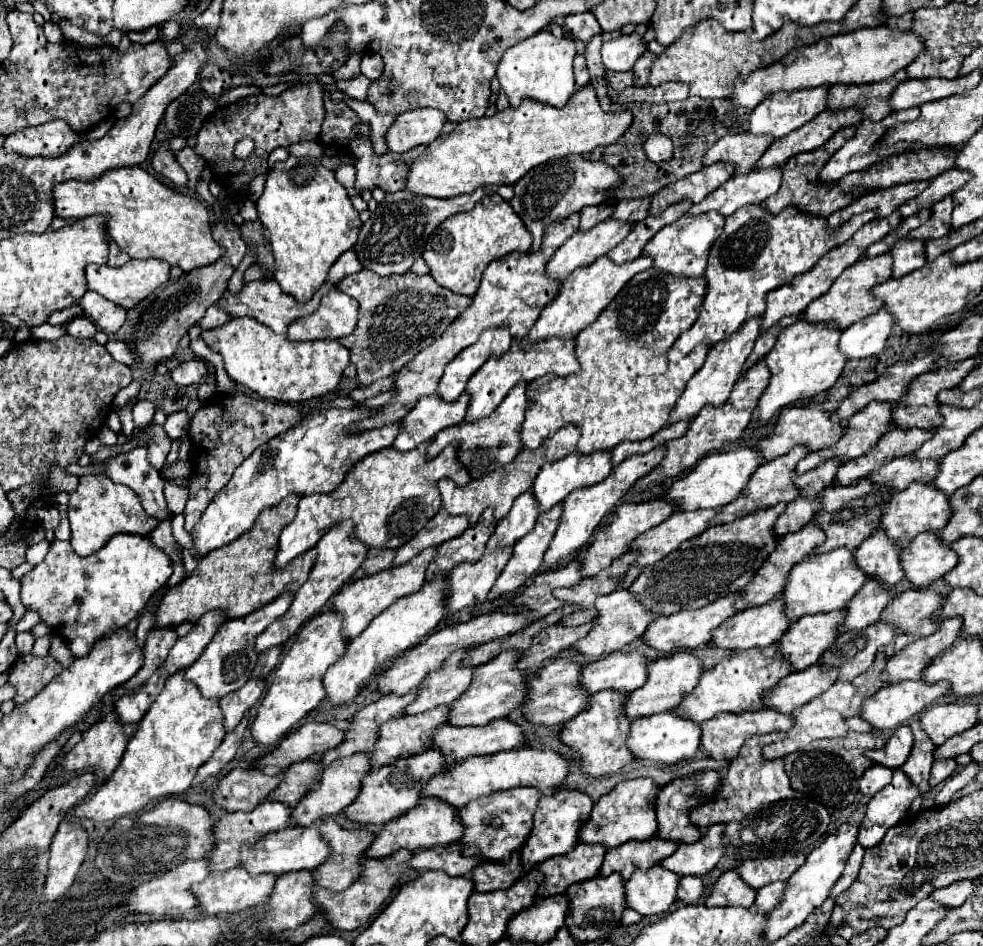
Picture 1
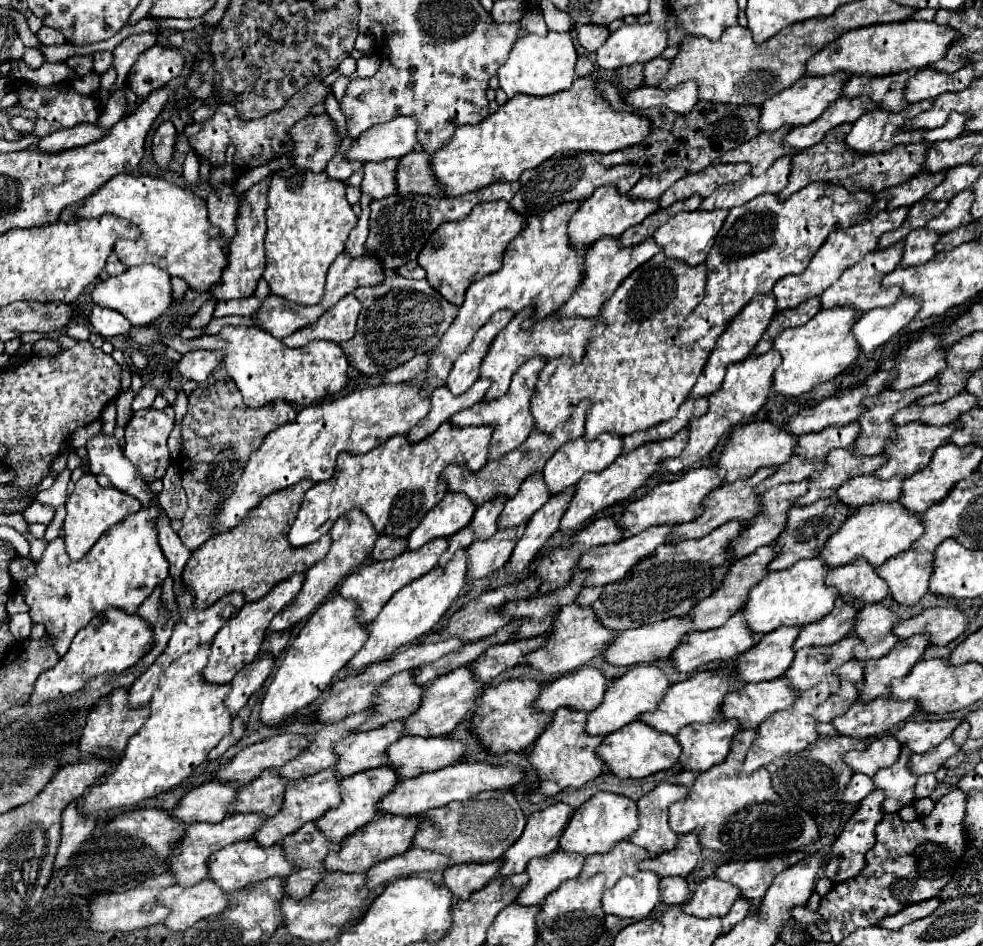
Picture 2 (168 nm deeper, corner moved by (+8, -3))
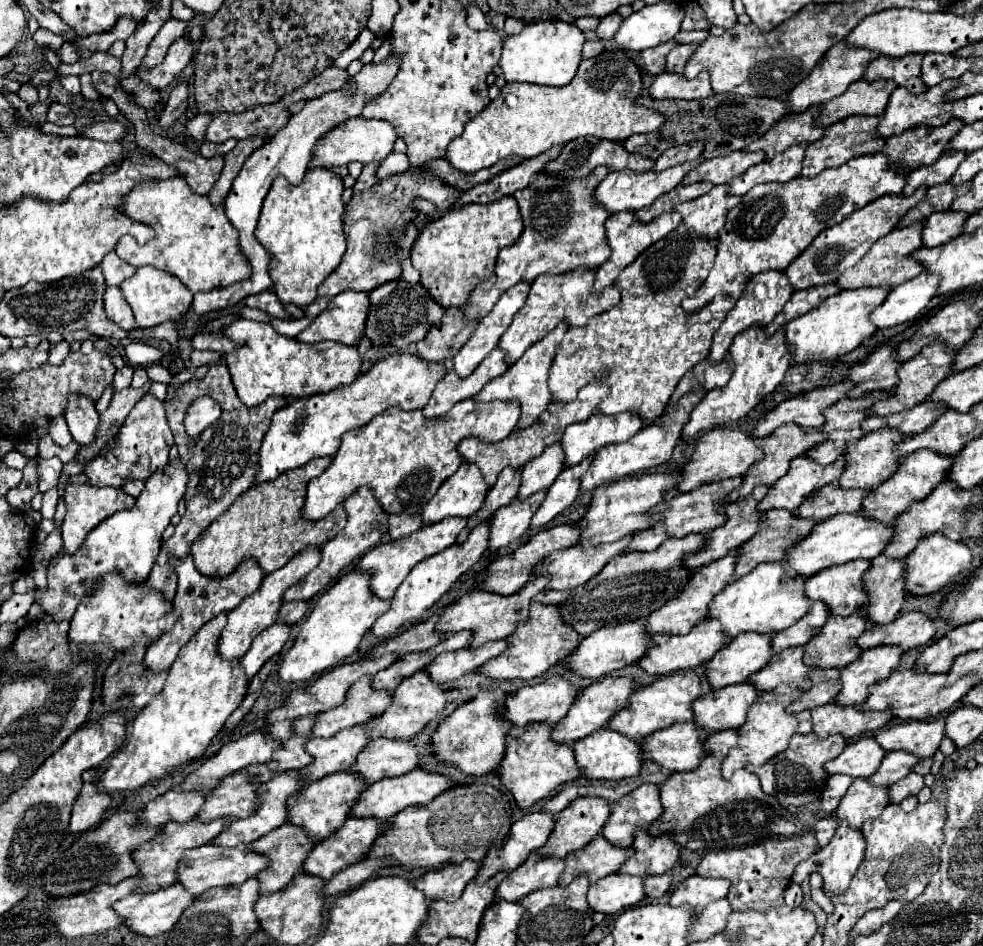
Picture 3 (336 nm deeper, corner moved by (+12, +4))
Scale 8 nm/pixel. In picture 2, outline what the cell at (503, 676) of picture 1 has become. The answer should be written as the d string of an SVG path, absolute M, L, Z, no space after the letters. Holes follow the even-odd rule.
M458 667L452 673L436 677L432 683L428 683L428 687L424 687L420 709L404 719L404 735L416 735L416 737L448 735L458 723L466 719L468 711L474 707L472 703L480 697L482 689L484 683L474 677L470 667Z

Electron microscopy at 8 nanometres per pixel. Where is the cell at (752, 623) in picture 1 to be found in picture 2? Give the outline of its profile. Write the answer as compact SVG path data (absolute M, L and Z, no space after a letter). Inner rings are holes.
M736 613L734 617L730 617L722 627L718 629L708 629L708 631L694 631L694 633L686 633L678 645L678 649L670 655L672 665L680 671L680 673L692 673L694 669L698 669L704 663L710 661L728 661L738 657L740 653L748 651L752 645L756 645L756 635L750 633L750 629L746 627L746 623L740 619L740 613Z

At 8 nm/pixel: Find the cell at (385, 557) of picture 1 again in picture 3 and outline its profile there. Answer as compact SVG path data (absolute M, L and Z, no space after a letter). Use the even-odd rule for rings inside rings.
M420 514L414 516L388 516L388 534L392 540L410 536L420 528Z

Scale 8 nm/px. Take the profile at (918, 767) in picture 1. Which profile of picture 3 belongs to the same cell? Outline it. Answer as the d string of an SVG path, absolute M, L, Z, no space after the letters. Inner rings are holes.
M856 778L838 804L836 814L850 826L860 828L862 822L882 814L884 806L890 802L888 792L888 786L876 786L870 778Z

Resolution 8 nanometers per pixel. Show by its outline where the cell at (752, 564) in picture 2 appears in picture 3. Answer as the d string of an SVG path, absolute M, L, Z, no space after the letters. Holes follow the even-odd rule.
M728 554L716 562L710 562L702 568L698 568L696 578L692 578L692 582L688 582L688 590L684 590L684 594L680 594L680 598L674 598L672 602L668 602L668 606L664 606L664 610L656 610L656 614L648 616L648 624L646 624L648 632L652 632L652 634L658 634L658 632L686 634L688 630L692 630L694 626L704 622L708 618L708 608L710 608L710 602L714 600L714 596L732 582L736 560L738 560L736 554Z

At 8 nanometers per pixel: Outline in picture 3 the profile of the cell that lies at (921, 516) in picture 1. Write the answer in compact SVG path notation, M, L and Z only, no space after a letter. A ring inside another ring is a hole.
M836 514L824 522L818 522L812 528L812 534L800 542L800 546L792 546L788 560L786 560L786 570L788 576L812 576L832 564L844 564L848 560L872 560L878 554L884 552L888 542L894 536L894 526L884 524L876 518L868 518L862 514Z

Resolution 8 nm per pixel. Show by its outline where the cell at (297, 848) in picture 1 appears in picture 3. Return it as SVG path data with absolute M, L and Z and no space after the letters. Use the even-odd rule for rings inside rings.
M216 844L198 846L196 850L188 850L184 854L184 860L180 862L180 874L178 882L184 884L194 896L200 896L204 890L214 886L240 886L252 876L258 876L262 870L266 870L270 864L270 858L266 854L252 854L246 852L242 846L236 848L222 848Z

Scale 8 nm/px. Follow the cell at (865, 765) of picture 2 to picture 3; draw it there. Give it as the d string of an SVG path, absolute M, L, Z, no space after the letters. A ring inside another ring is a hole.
M862 736L854 742L848 742L844 752L826 762L828 774L848 774L854 778L864 778L872 776L880 762L884 760L886 750L874 740L874 736Z

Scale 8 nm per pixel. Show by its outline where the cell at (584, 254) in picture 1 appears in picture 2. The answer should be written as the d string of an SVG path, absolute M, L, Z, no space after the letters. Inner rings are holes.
M606 185L606 189L596 189L588 201L580 205L580 209L572 215L568 231L574 247L590 247L600 237L620 237L628 227L642 223L652 211L658 211L660 199L632 199L626 193L616 193L616 185Z

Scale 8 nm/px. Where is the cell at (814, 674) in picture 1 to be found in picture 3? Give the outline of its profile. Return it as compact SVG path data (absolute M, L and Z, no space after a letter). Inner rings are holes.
M750 682L732 684L732 686L712 690L694 702L694 722L700 722L700 726L704 726L706 730L712 730L712 732L720 732L720 730L728 730L728 728L738 730L746 720L748 708L756 702L758 696L760 694L758 694L756 686Z

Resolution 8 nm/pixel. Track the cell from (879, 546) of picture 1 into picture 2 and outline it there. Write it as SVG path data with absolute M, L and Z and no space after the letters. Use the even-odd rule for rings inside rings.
M864 559L830 569L826 583L838 591L842 601L848 601L848 605L858 609L864 605L880 603L888 595L886 581L880 579L876 569Z

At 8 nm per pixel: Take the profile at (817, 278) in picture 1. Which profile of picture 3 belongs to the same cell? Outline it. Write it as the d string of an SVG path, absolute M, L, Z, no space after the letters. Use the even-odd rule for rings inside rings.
M926 188L916 190L916 194L912 196L880 196L874 202L870 202L868 206L852 212L848 218L844 218L840 224L826 228L824 232L818 234L818 238L804 250L804 254L800 254L786 270L784 274L790 280L790 286L794 290L806 290L812 286L820 286L820 284L828 284L834 282L846 268L852 268L866 252L868 248L880 240L882 236L886 236L890 230L894 230L896 222L912 208L916 206L926 194Z

